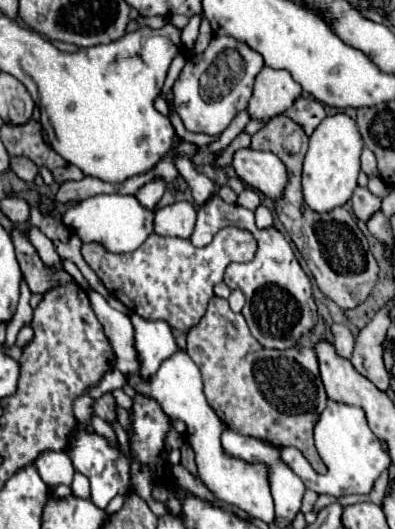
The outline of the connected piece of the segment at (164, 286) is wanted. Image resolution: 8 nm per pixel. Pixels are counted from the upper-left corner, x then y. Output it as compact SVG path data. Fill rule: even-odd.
M232 226L230 252L210 252L192 246L190 240L162 238L150 234L146 242L128 254L108 252L102 244L82 244L82 256L98 274L104 286L132 312L146 320L164 320L170 328L190 330L206 312L208 300L214 296L214 284L222 282L222 274L230 262L248 262L256 254L256 238L242 228Z

